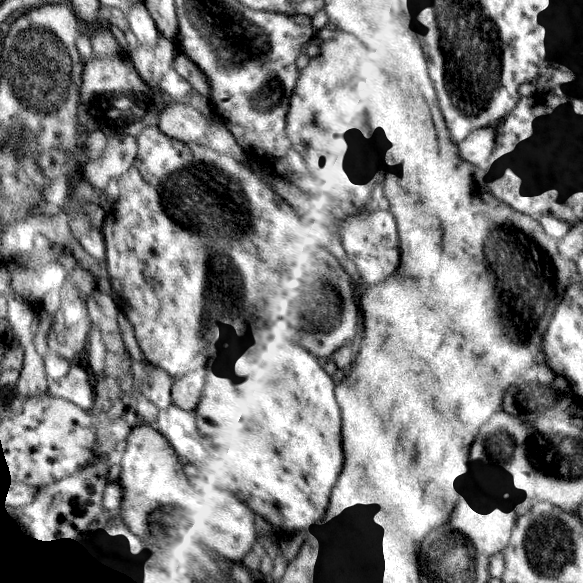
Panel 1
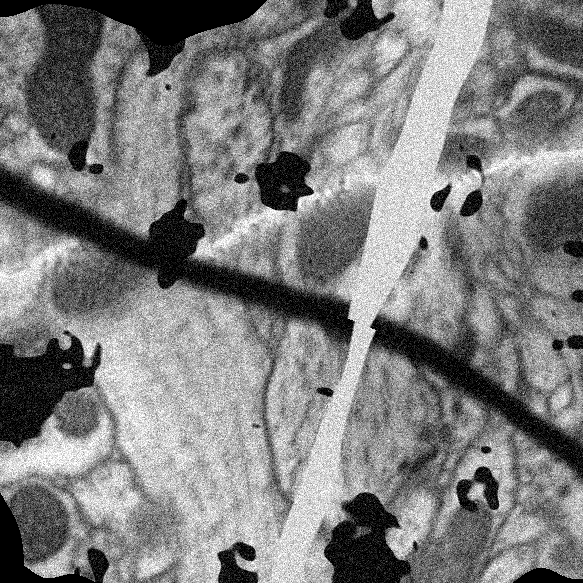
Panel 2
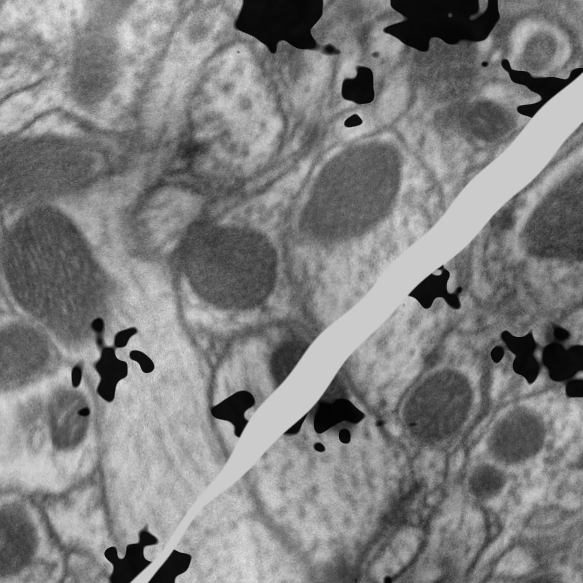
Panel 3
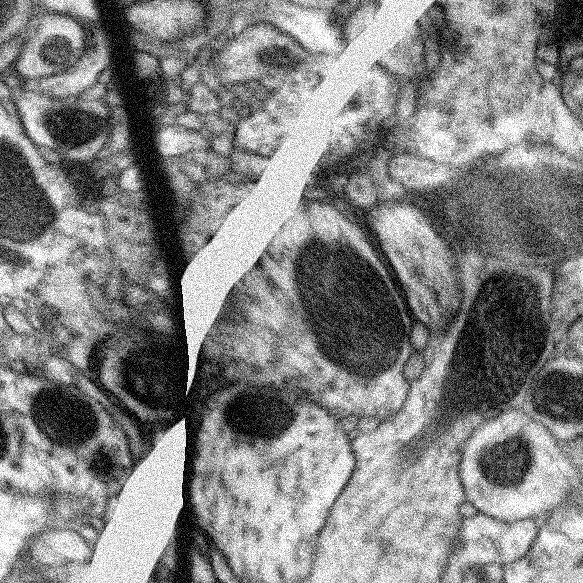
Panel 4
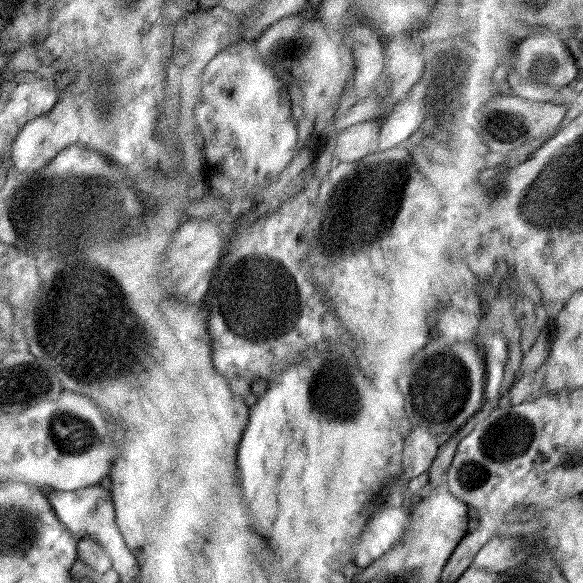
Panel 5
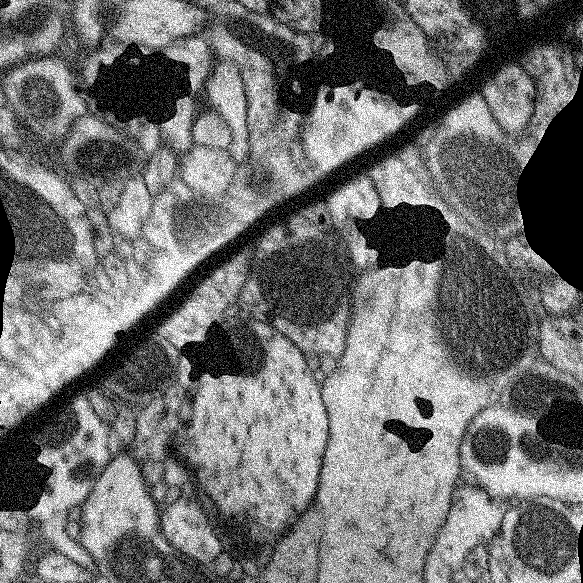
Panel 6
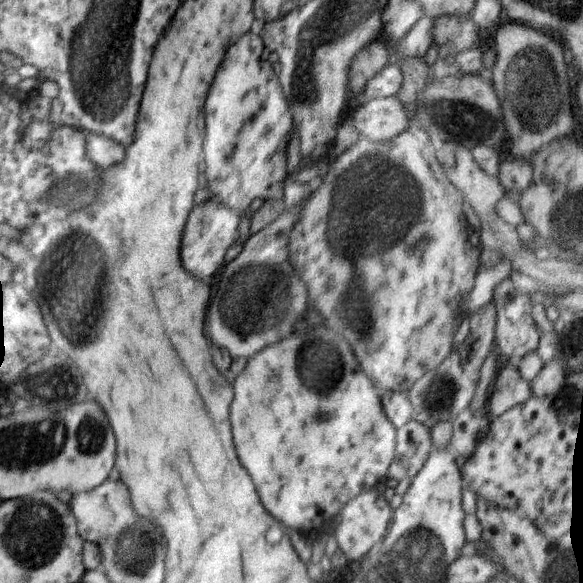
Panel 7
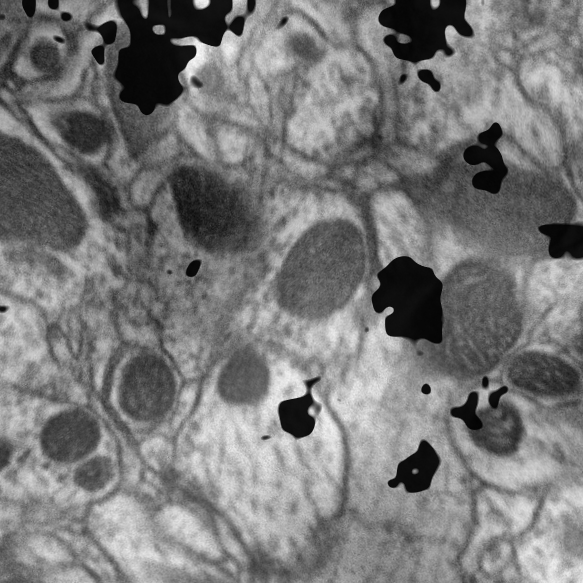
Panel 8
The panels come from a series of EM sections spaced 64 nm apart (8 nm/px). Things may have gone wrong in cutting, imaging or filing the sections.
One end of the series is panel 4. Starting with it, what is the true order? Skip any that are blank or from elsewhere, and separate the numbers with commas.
4, 8, 5, 3, 6, 2, 7, 1

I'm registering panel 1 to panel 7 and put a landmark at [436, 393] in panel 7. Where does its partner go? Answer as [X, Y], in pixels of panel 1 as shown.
[150, 380]

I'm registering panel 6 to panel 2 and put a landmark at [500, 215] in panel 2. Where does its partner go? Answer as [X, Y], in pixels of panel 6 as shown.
[89, 233]

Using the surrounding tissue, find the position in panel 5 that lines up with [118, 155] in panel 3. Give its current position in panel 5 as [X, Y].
[145, 191]

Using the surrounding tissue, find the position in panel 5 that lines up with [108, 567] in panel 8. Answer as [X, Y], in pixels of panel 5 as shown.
[448, 569]

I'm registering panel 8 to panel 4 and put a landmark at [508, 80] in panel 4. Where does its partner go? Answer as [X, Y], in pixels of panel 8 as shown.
[468, 67]

